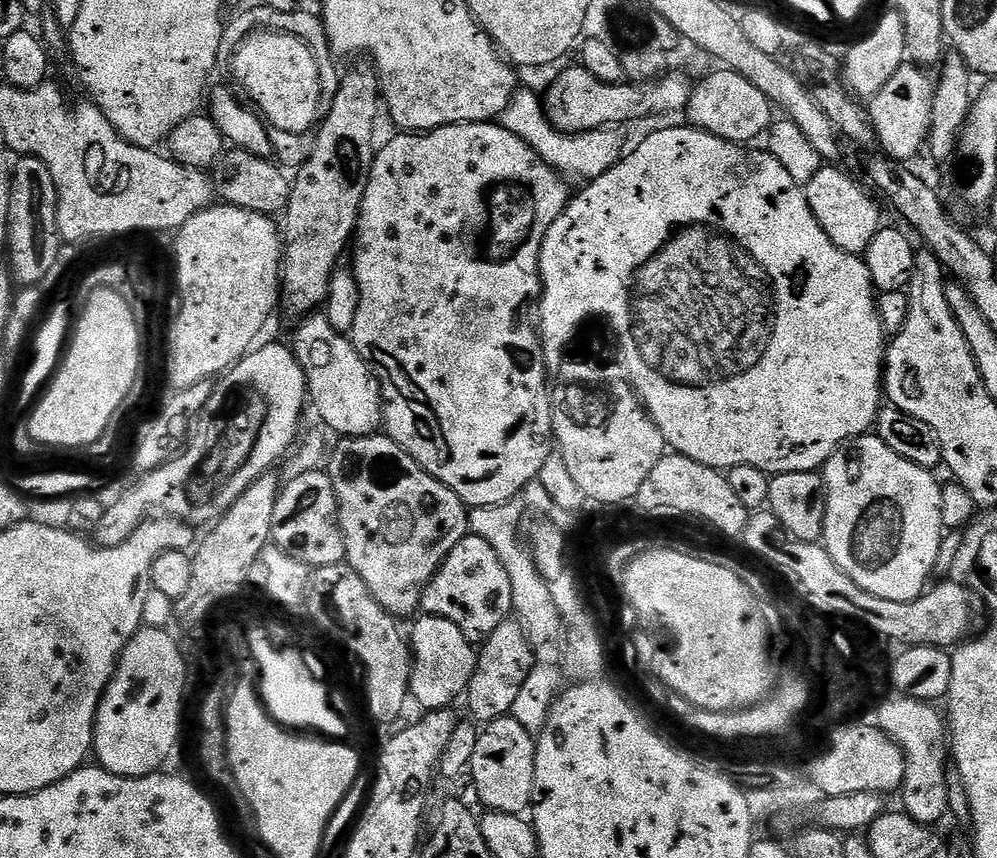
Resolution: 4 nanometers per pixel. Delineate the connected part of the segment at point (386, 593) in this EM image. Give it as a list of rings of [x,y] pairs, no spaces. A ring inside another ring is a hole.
[[[387,434],[349,436],[341,439],[339,443],[340,445],[333,452],[331,449],[330,455],[327,457],[326,471],[336,491],[336,512],[340,515],[340,529],[344,539],[344,554],[347,563],[352,565],[354,571],[362,578],[362,582],[366,582],[370,594],[374,594],[376,601],[387,612],[391,612],[397,618],[412,615],[412,617],[415,617],[420,608],[420,599],[424,593],[424,585],[430,583],[433,574],[440,569],[442,562],[450,554],[450,550],[454,550],[454,546],[458,546],[458,542],[462,542],[462,538],[469,535],[468,514],[470,509],[467,504],[463,504],[460,501],[458,494],[454,494],[454,490],[450,490],[450,486],[438,482],[438,478],[430,475],[413,456],[406,454],[406,450],[402,450],[402,446],[398,446],[398,442],[394,442],[391,436]]]

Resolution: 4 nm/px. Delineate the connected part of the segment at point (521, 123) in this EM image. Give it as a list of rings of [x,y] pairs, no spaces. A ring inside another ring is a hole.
[[[518,90],[498,118],[506,130],[518,134],[538,155],[565,177],[584,176],[585,181],[606,174],[625,155],[624,140],[615,127],[595,128],[589,132],[562,132],[548,118],[545,105],[532,92]]]

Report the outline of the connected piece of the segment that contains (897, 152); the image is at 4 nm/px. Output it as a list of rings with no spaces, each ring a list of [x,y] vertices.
[[[905,62],[900,65],[899,70],[878,90],[878,94],[871,97],[870,111],[872,114],[872,125],[876,131],[876,139],[883,155],[901,162],[912,162],[912,159],[919,154],[928,143],[928,131],[932,121],[932,103],[934,102],[934,80],[928,77],[923,67],[911,62]]]

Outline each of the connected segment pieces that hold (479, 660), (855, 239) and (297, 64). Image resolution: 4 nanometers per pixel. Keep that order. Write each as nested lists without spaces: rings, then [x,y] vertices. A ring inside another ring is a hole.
[[[515,619],[505,620],[502,626],[498,626],[498,630],[494,630],[494,634],[490,634],[488,639],[483,641],[476,657],[476,669],[466,693],[468,708],[473,716],[471,719],[485,725],[509,715],[533,663],[534,649],[528,641],[528,635]]]
[[[836,166],[820,168],[814,178],[803,185],[803,189],[814,218],[818,218],[818,226],[826,230],[830,242],[847,252],[867,253],[874,234],[878,234],[882,227],[880,208],[875,198],[858,181],[839,172]]]
[[[281,30],[252,32],[232,56],[232,76],[249,96],[251,107],[271,127],[290,134],[312,132],[322,116],[320,75],[316,55],[294,34]]]

